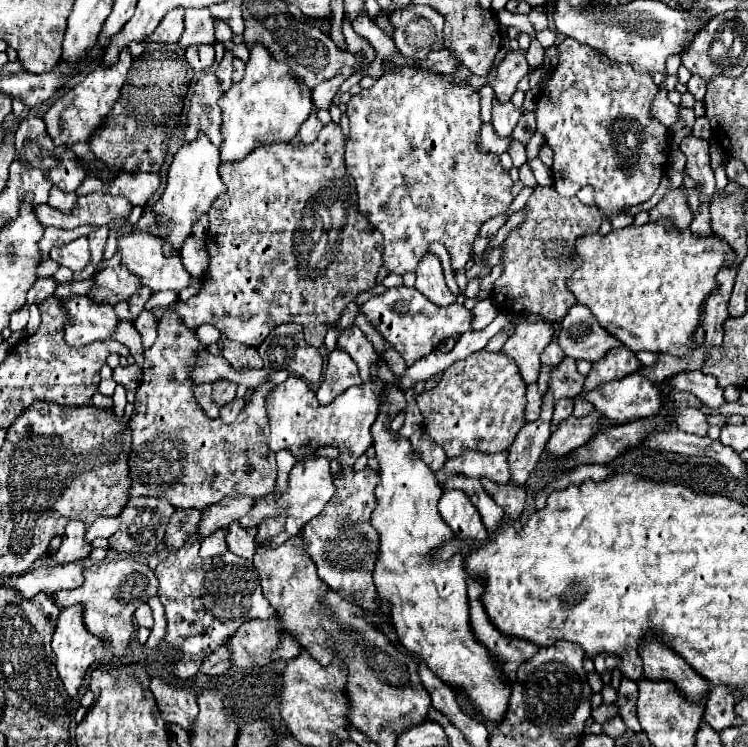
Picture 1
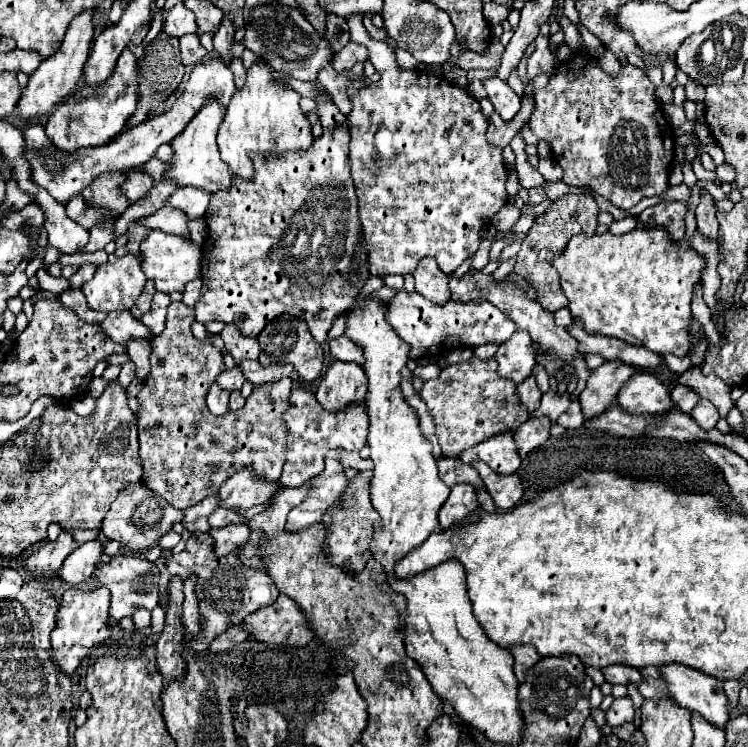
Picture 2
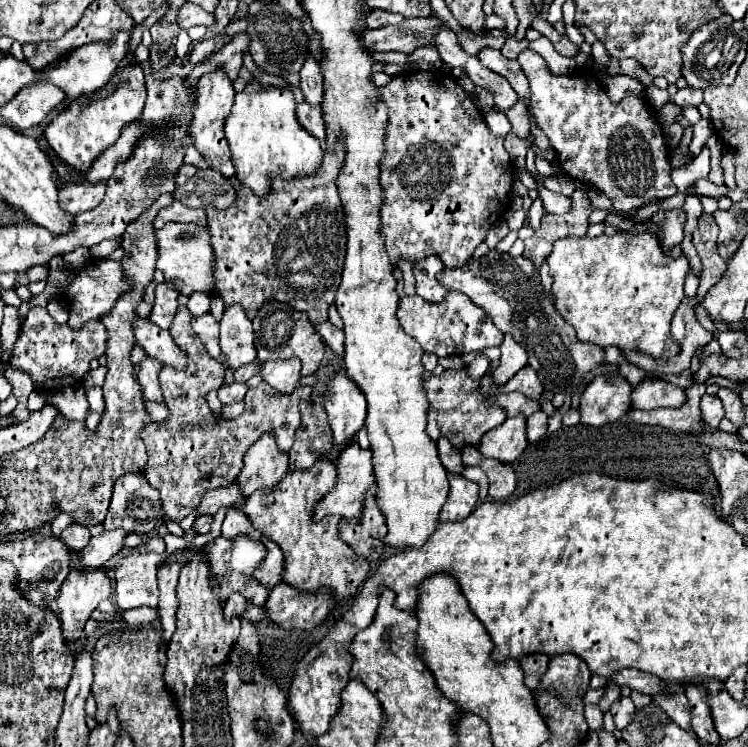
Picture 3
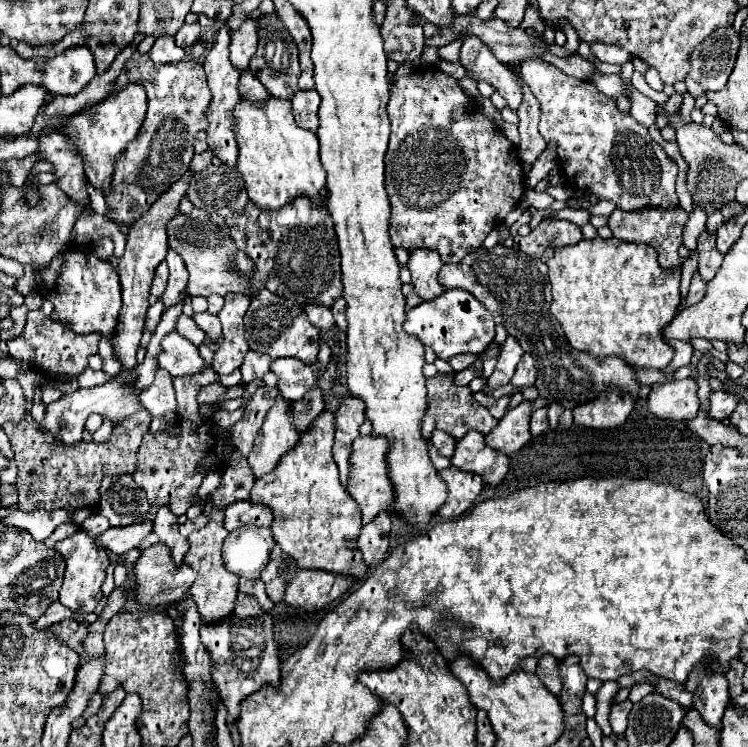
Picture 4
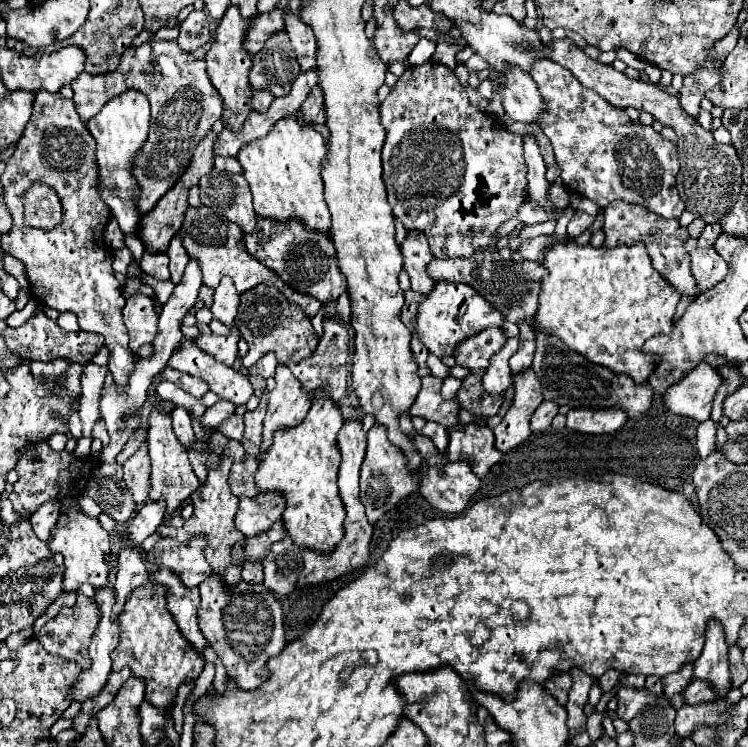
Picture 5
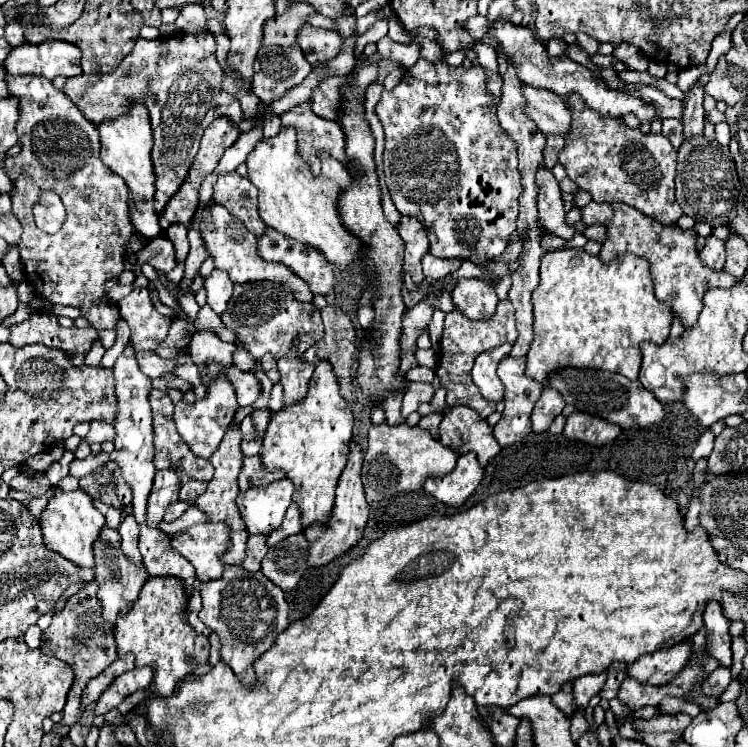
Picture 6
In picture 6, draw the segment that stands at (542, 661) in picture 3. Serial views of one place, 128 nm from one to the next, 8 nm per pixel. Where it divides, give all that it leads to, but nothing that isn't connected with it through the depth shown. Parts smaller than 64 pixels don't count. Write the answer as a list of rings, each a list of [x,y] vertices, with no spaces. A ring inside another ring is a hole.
[[[570,682],[564,684],[558,694],[552,696],[552,704],[554,704],[556,708],[560,708],[568,718],[572,718],[572,712],[574,712],[572,700],[574,700],[574,696],[572,696],[572,684],[570,684]]]

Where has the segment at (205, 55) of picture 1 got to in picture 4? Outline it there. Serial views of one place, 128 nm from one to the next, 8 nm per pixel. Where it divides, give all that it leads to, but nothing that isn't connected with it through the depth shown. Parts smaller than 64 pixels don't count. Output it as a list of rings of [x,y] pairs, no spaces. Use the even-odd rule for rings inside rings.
[[[194,22],[194,24],[184,24],[178,32],[176,32],[176,44],[184,50],[192,50],[192,46],[200,40],[200,34],[202,34],[202,26],[200,22]]]

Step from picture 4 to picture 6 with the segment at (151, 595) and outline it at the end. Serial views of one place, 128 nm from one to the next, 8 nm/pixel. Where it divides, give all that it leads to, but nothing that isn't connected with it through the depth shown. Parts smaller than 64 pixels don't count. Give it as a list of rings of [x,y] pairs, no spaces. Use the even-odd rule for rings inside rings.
[[[210,522],[210,524],[196,524],[172,538],[172,546],[192,562],[196,576],[202,582],[216,580],[224,572],[224,564],[220,556],[232,546],[228,536],[228,524]]]

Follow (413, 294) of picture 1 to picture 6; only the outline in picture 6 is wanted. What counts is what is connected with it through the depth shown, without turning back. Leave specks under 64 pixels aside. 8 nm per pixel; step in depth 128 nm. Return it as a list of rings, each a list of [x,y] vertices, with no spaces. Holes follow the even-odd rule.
[[[462,278],[456,282],[452,290],[452,298],[456,308],[464,312],[464,316],[472,320],[488,320],[492,318],[498,296],[492,284],[480,280],[480,278]]]

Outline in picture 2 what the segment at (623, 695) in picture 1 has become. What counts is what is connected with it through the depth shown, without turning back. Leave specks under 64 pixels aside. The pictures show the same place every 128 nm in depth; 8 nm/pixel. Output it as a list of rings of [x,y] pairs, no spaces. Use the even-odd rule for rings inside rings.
[[[628,684],[628,696],[630,696],[630,698],[632,698],[632,702],[634,702],[634,710],[636,710],[634,724],[638,726],[638,724],[640,724],[640,706],[642,706],[644,698],[640,696],[640,692],[638,692],[638,686],[636,686],[636,684]]]

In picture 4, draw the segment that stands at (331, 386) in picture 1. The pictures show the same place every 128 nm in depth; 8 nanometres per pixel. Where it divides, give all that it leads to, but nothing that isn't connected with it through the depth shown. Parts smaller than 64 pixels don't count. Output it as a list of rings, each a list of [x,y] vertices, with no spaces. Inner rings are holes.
[[[346,398],[336,412],[336,440],[334,440],[334,460],[340,470],[340,484],[348,488],[348,472],[352,470],[350,454],[356,436],[360,434],[358,428],[364,424],[364,404],[358,398]]]

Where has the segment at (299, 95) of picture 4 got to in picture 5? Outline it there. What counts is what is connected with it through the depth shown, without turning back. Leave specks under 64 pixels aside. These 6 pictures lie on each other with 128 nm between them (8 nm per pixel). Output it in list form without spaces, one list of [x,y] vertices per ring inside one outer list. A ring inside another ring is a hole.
[[[314,86],[312,94],[302,102],[300,112],[302,112],[302,116],[304,116],[306,122],[318,122],[318,124],[324,124],[324,122],[326,122],[324,94],[322,94],[320,86]]]

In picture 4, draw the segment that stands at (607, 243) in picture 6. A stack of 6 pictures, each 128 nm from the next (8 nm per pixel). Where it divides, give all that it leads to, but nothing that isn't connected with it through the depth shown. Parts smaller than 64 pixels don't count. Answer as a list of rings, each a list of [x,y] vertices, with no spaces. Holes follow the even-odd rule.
[[[616,208],[608,218],[608,226],[616,238],[624,242],[644,242],[652,246],[658,252],[658,262],[664,270],[676,270],[682,266],[678,248],[682,244],[682,230],[686,222],[688,222],[688,214],[682,208],[672,208],[672,210],[644,208],[634,212],[624,212],[622,208]]]

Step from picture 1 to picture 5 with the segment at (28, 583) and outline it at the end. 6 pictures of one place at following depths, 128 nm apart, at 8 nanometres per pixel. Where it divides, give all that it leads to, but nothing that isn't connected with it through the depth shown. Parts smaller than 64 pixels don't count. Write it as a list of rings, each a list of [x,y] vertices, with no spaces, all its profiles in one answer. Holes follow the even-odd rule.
[[[164,500],[144,504],[128,528],[130,544],[140,546],[162,522],[164,522]]]

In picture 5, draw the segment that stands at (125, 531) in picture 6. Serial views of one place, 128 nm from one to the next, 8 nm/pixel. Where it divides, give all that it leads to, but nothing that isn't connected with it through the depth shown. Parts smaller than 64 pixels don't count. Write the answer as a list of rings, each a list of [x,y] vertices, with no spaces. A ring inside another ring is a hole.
[[[124,546],[120,550],[120,568],[116,574],[116,606],[114,606],[114,616],[118,616],[122,612],[122,606],[126,602],[126,598],[130,596],[130,592],[142,584],[146,584],[150,580],[150,574],[146,570],[144,564],[144,556],[140,550],[132,548],[132,546]]]

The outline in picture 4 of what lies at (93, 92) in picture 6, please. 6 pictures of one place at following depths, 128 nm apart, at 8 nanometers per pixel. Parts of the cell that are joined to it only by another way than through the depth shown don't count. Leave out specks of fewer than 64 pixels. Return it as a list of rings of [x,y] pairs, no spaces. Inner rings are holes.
[[[134,52],[132,58],[124,64],[118,80],[110,86],[110,94],[116,94],[120,88],[124,88],[130,82],[142,84],[146,88],[148,114],[146,114],[144,128],[140,130],[136,140],[132,140],[126,146],[126,152],[120,154],[120,158],[116,160],[116,168],[114,168],[114,176],[112,176],[112,192],[106,194],[108,218],[114,220],[114,222],[124,222],[124,224],[132,224],[144,212],[148,212],[148,208],[156,202],[156,198],[162,192],[166,192],[176,180],[180,180],[180,176],[188,170],[190,160],[194,156],[194,146],[192,146],[194,136],[200,130],[208,128],[208,120],[204,120],[204,112],[208,110],[208,100],[212,100],[212,94],[208,92],[208,82],[204,80],[204,68],[202,68],[200,62],[192,62],[192,60],[182,60],[178,64],[158,64],[156,66],[150,60],[148,52]]]

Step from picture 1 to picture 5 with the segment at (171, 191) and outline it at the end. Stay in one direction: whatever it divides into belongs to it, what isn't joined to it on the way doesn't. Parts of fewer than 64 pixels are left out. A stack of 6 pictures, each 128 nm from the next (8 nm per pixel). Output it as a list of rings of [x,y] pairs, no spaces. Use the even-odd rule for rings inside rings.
[[[232,4],[216,28],[216,44],[206,52],[208,76],[214,84],[214,88],[218,90],[218,94],[224,98],[222,120],[224,120],[226,128],[230,128],[234,132],[242,130],[248,114],[252,112],[252,86],[248,82],[248,72],[252,68],[252,56],[244,48],[244,36],[248,32],[246,28],[250,22],[252,22],[252,18],[244,20],[240,16],[240,8],[236,8],[236,4]]]

